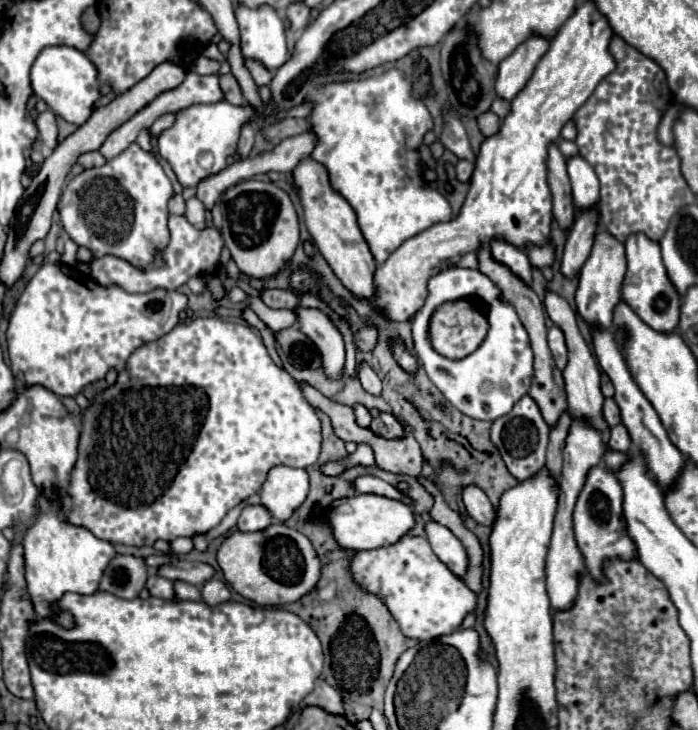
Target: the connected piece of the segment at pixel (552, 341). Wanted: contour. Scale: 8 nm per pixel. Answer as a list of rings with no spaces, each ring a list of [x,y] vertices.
[[[552,327],[548,331],[548,347],[552,351],[552,357],[554,357],[554,363],[558,369],[564,369],[566,367],[566,341],[564,341],[564,333],[560,327]]]

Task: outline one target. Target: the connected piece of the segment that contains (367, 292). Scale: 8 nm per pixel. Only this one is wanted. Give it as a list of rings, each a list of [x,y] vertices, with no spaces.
[[[304,157],[294,169],[292,169],[292,179],[296,185],[296,191],[300,195],[300,203],[304,209],[304,221],[306,227],[324,255],[324,259],[330,263],[338,279],[356,295],[362,299],[368,299],[372,295],[372,277],[376,271],[374,257],[362,237],[362,231],[356,221],[356,213],[350,207],[350,203],[332,189],[330,179],[328,179],[328,169],[314,161],[312,157]]]

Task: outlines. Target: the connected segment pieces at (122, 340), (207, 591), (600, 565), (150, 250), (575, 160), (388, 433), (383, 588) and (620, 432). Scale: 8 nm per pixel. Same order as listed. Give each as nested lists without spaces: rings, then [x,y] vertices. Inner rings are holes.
[[[44,263],[20,295],[6,331],[16,387],[44,385],[60,397],[74,397],[88,383],[104,379],[108,369],[124,369],[134,349],[170,333],[186,307],[188,297],[178,291],[128,293],[96,285],[74,267]]]
[[[212,579],[208,581],[206,585],[202,585],[202,599],[210,605],[210,607],[216,607],[220,603],[226,603],[230,601],[230,589],[224,581],[220,579]]]
[[[600,465],[590,469],[586,485],[584,485],[582,493],[578,495],[578,501],[574,507],[574,537],[576,537],[578,549],[584,557],[588,575],[598,583],[608,581],[604,575],[604,563],[608,559],[616,559],[616,557],[624,559],[624,561],[636,559],[636,545],[626,531],[622,503],[624,503],[624,491],[622,491],[622,485],[616,479],[616,475],[612,471],[606,471]]]
[[[132,143],[126,151],[106,161],[102,167],[84,169],[74,181],[70,181],[62,193],[62,201],[58,209],[60,209],[64,231],[70,235],[70,239],[76,245],[90,249],[92,259],[114,255],[114,257],[126,259],[138,269],[146,269],[148,265],[152,265],[156,253],[160,253],[170,241],[168,201],[172,195],[174,195],[172,181],[164,173],[160,161],[156,159],[156,153],[144,151],[140,149],[138,143]]]
[[[580,155],[568,159],[568,175],[572,183],[572,195],[574,195],[574,207],[594,209],[600,201],[600,181],[596,177],[596,171],[588,161],[580,159]]]
[[[378,413],[378,417],[372,419],[370,429],[386,439],[402,439],[406,435],[402,423],[392,413]]]
[[[404,535],[390,547],[358,551],[350,561],[352,579],[370,595],[380,597],[410,639],[434,639],[454,633],[476,607],[476,595],[432,551],[426,537]]]
[[[618,423],[616,427],[612,427],[612,435],[610,435],[610,449],[614,451],[628,451],[632,445],[630,437],[628,437],[628,429]]]

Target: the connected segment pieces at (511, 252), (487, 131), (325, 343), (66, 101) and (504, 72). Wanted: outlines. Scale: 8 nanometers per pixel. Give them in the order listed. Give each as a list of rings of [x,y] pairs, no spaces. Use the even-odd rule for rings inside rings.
[[[492,239],[490,241],[490,249],[492,249],[492,255],[496,257],[496,261],[508,265],[522,281],[528,281],[528,285],[532,283],[532,267],[530,267],[530,261],[528,261],[528,255],[524,249],[504,241],[504,239]]]
[[[484,113],[484,117],[478,119],[478,125],[480,125],[480,131],[486,135],[486,137],[492,137],[498,133],[498,117],[494,113]]]
[[[296,309],[300,331],[306,333],[322,355],[322,369],[330,379],[344,373],[344,339],[336,325],[318,309]]]
[[[46,47],[32,65],[30,81],[34,95],[38,95],[56,115],[74,125],[82,125],[92,115],[92,105],[100,97],[96,67],[74,47]]]
[[[530,35],[522,45],[516,47],[512,55],[500,63],[500,73],[496,79],[498,97],[512,101],[524,89],[534,73],[536,63],[548,51],[548,45],[550,39],[542,35]]]

